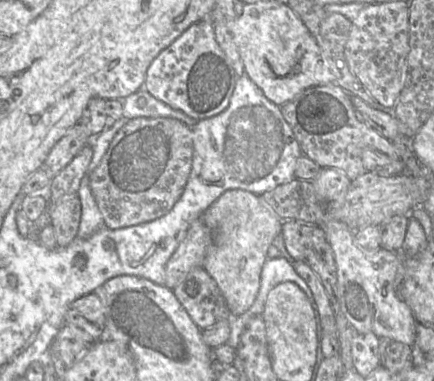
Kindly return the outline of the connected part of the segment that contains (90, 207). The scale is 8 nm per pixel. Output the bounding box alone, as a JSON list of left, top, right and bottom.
[76,173,104,239]

